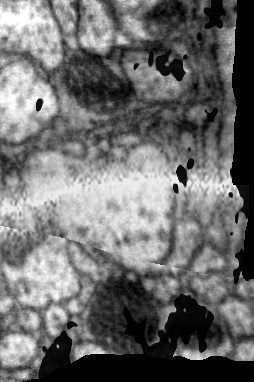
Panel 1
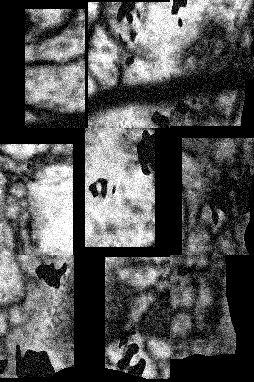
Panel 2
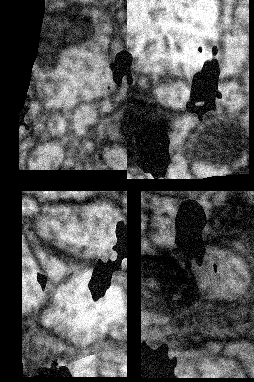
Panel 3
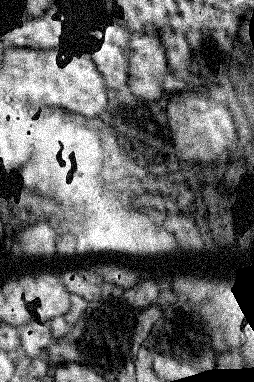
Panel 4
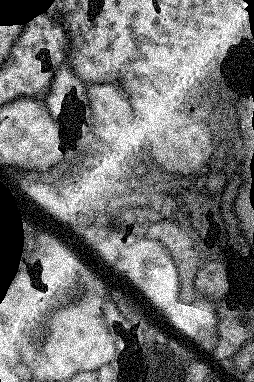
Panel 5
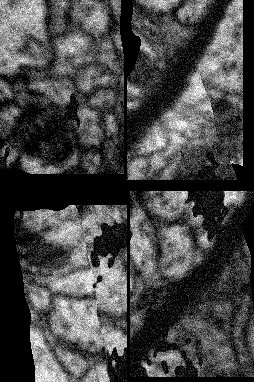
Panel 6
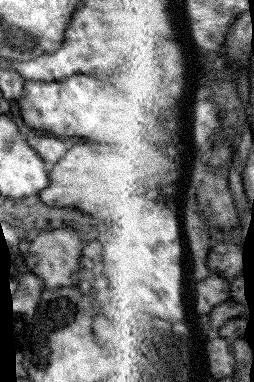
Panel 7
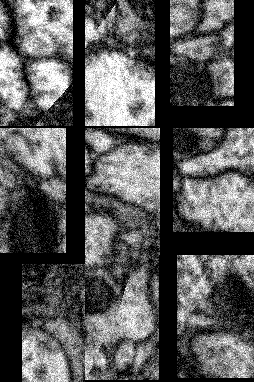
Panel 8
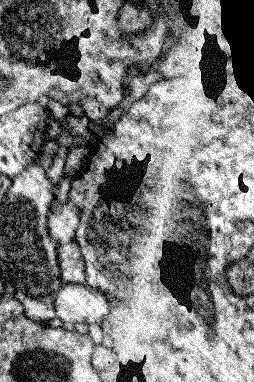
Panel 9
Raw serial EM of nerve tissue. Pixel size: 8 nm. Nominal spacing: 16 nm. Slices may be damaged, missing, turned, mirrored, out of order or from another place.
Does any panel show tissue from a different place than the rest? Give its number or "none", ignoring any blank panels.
9

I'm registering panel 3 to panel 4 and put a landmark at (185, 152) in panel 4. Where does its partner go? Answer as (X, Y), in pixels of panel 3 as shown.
(208, 293)

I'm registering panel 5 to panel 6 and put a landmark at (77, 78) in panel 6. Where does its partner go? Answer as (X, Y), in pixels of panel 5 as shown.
(237, 357)

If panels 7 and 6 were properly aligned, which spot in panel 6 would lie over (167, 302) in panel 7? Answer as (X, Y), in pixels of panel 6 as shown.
(231, 74)

